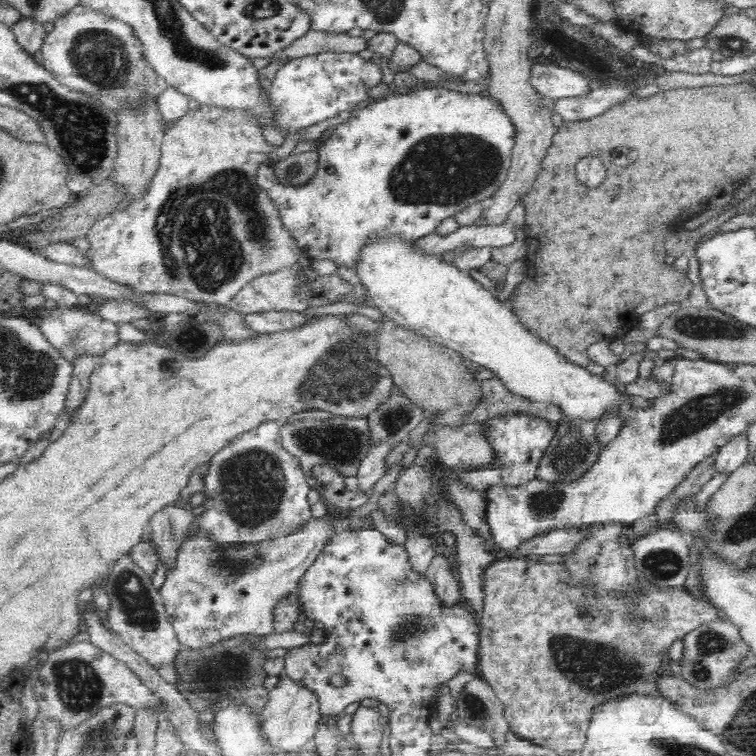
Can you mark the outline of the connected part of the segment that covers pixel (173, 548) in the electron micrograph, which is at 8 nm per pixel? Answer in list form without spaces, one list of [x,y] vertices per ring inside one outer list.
[[[175,503],[161,508],[151,519],[151,541],[157,548],[160,564],[166,568],[166,572],[174,570],[176,556],[193,518],[192,512],[179,508]]]

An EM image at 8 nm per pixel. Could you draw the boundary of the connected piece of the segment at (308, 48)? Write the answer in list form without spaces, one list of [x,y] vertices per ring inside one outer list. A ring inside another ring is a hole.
[[[312,30],[302,39],[296,40],[290,48],[276,54],[276,58],[269,58],[268,64],[284,60],[284,58],[298,58],[319,52],[358,53],[368,48],[368,40],[362,35],[349,36],[348,33]]]

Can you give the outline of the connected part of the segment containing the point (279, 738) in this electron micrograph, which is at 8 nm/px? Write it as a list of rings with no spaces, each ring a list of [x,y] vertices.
[[[281,676],[276,687],[268,693],[268,702],[261,713],[267,738],[284,749],[284,751],[300,750],[309,740],[313,740],[320,720],[320,701],[318,694],[311,688],[302,685],[298,680]]]

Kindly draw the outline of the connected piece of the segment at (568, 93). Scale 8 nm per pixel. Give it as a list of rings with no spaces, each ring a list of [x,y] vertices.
[[[536,64],[530,71],[529,81],[533,89],[548,99],[580,98],[590,94],[590,80],[569,68],[554,64]]]

